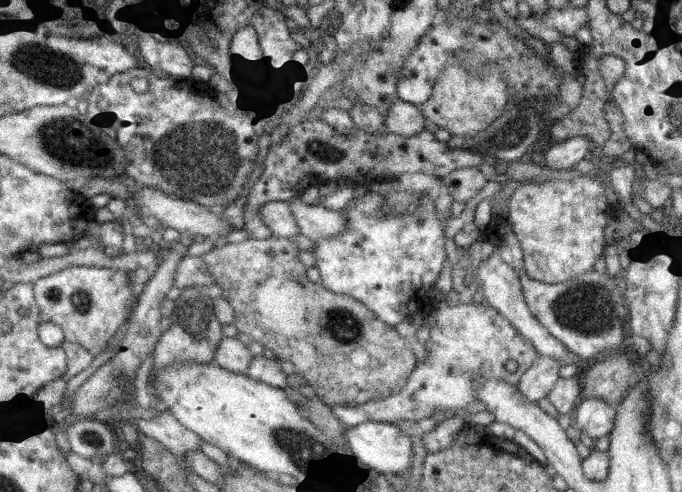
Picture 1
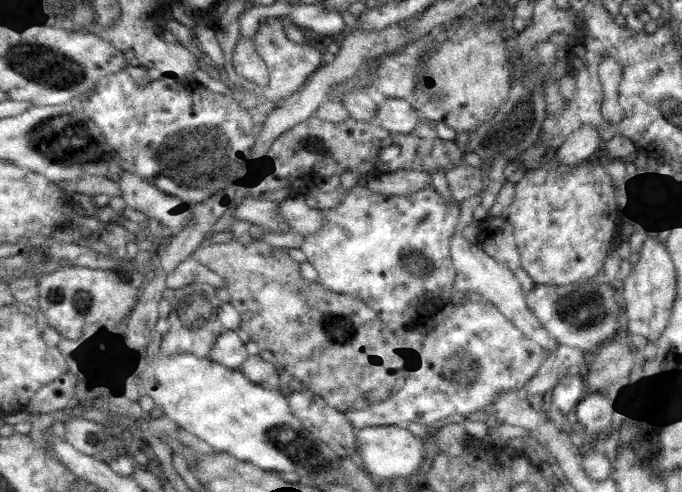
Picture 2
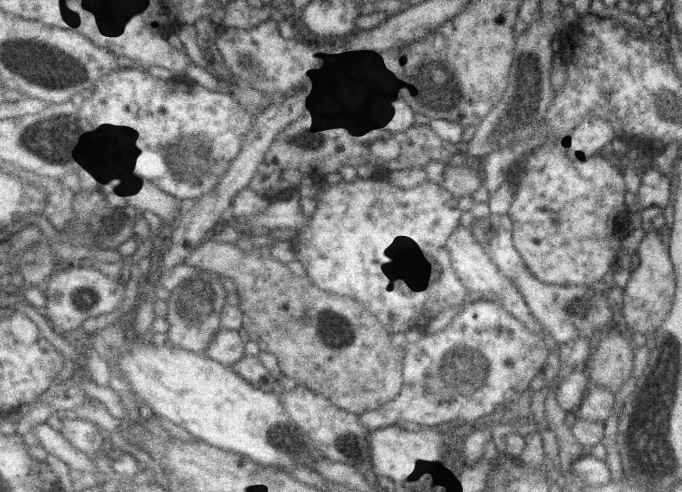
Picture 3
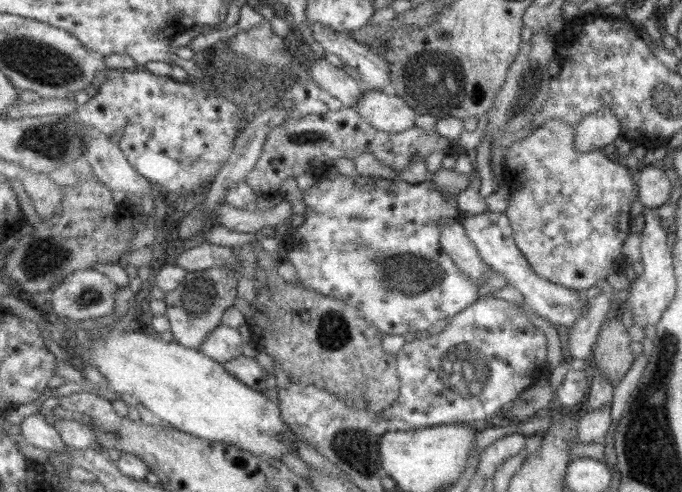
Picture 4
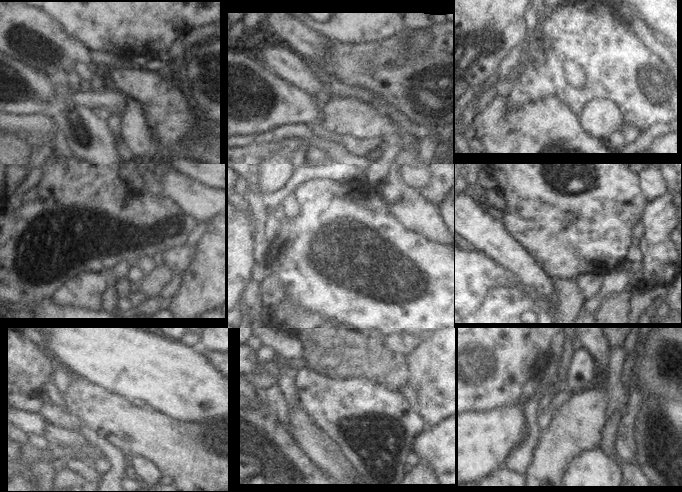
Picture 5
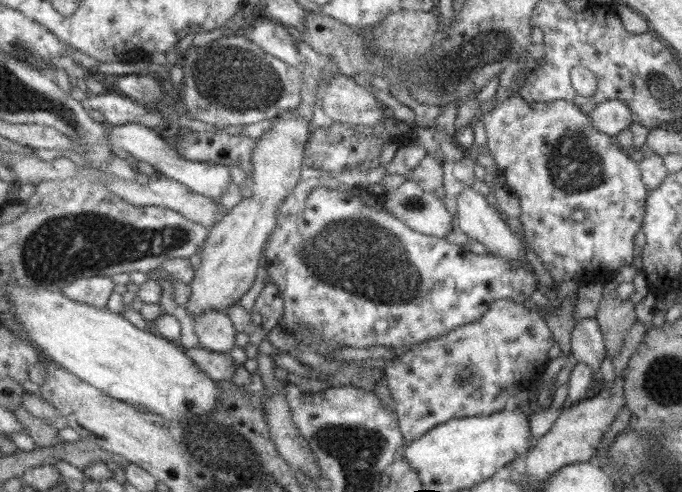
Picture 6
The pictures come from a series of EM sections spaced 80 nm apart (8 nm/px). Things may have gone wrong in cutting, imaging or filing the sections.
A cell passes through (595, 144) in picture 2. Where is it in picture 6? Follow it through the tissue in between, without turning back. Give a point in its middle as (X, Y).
(611, 117)

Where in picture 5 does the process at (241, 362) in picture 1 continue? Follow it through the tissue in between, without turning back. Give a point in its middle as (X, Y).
(222, 335)

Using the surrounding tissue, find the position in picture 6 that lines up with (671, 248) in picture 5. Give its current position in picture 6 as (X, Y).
(672, 253)

